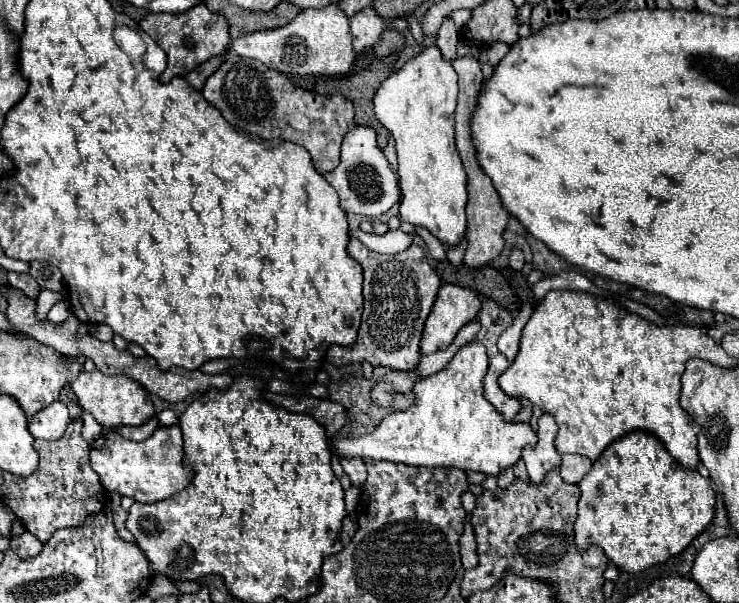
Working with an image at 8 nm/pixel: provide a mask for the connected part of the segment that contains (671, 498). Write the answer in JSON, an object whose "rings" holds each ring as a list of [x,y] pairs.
{"rings":[[[633,431],[605,449],[605,453],[593,463],[589,475],[579,483],[579,515],[575,521],[575,545],[585,551],[591,545],[597,545],[605,551],[609,561],[627,573],[639,573],[653,565],[665,563],[669,557],[679,555],[713,519],[715,491],[707,477],[701,477],[697,471],[683,469],[669,455],[657,437],[645,431]]]}

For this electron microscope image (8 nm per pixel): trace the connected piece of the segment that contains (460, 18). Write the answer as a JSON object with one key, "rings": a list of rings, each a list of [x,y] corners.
{"rings":[[[457,9],[457,11],[453,11],[449,17],[453,19],[455,27],[461,31],[461,29],[465,29],[465,25],[469,23],[469,19],[471,19],[471,11],[469,11],[469,9]]]}

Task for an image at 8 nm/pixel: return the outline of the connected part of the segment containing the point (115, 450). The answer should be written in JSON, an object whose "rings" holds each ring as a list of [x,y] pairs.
{"rings":[[[169,425],[169,427],[159,427],[147,441],[135,443],[129,439],[123,439],[119,433],[101,433],[93,443],[91,443],[91,469],[101,477],[101,483],[107,491],[117,491],[121,495],[127,495],[139,503],[155,503],[163,501],[165,497],[185,489],[193,477],[193,469],[185,467],[183,463],[185,451],[183,451],[183,435],[179,425]]]}

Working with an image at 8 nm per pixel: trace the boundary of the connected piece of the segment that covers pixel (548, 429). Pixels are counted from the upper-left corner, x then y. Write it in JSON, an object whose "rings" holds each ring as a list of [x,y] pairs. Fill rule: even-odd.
{"rings":[[[543,413],[539,419],[537,437],[539,437],[537,445],[525,449],[525,457],[523,457],[523,461],[527,465],[529,479],[533,485],[539,485],[543,481],[543,477],[547,475],[547,471],[561,465],[561,455],[555,449],[557,423],[547,413]]]}

